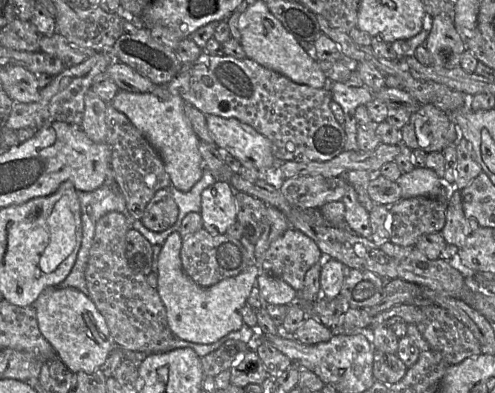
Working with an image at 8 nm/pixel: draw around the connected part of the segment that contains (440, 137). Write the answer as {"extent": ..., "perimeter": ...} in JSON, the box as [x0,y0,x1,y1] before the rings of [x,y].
{"extent":[402,104,459,153],"perimeter":[[[423,104],[411,115],[410,121],[402,129],[402,141],[412,150],[423,149],[427,153],[443,151],[450,145],[457,145],[459,130],[449,113],[446,113],[433,104]]]}

